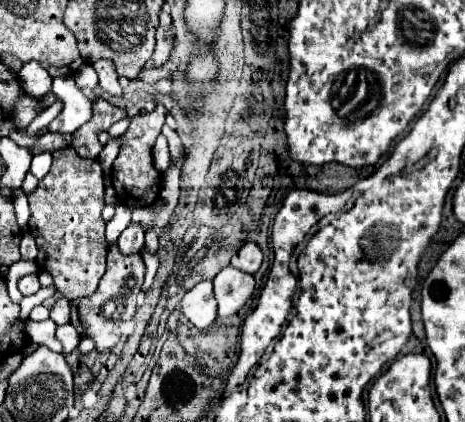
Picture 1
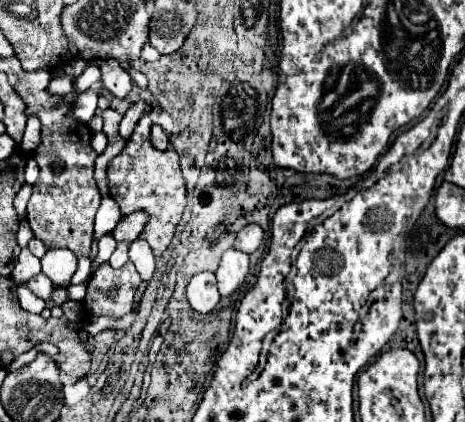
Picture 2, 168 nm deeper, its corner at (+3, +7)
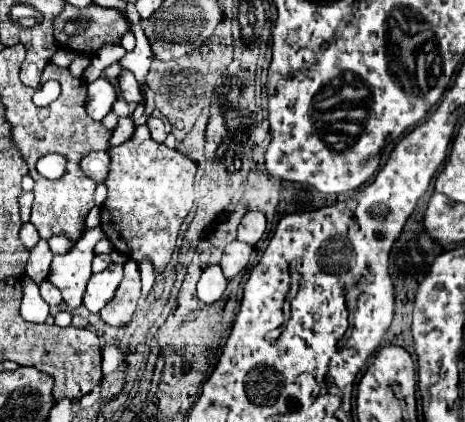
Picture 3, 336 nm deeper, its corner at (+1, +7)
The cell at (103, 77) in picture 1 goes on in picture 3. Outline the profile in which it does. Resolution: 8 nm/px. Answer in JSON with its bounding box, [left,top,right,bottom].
[117,71,141,103]

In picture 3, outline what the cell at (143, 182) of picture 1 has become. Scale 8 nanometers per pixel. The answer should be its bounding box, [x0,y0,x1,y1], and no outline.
[101,125,195,273]

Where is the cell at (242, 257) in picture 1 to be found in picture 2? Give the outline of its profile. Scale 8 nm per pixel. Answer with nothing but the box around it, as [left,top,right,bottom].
[235,223,263,253]

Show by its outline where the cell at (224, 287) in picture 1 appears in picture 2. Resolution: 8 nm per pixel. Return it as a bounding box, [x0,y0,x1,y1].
[215,249,249,295]

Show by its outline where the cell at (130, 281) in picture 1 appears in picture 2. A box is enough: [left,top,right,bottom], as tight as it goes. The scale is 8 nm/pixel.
[83,263,141,317]

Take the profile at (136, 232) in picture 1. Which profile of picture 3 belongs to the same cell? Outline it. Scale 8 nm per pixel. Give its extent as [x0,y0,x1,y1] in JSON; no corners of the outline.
[83,263,123,313]

